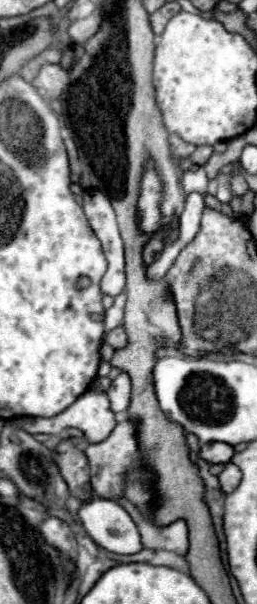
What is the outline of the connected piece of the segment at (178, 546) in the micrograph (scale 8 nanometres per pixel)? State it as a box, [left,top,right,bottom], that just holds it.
[118,497,188,555]

